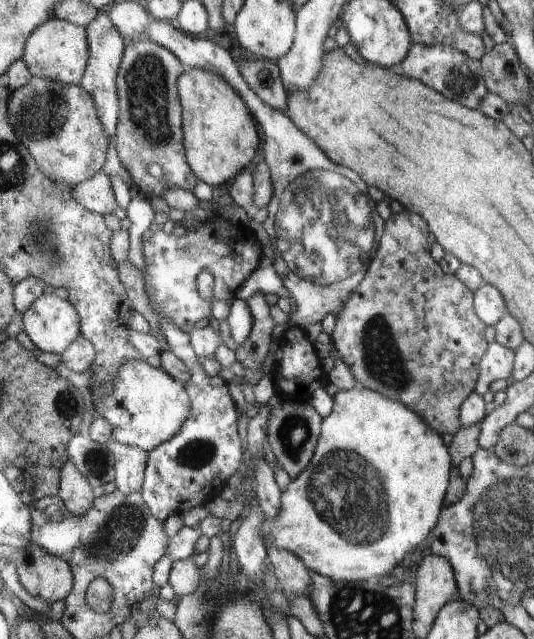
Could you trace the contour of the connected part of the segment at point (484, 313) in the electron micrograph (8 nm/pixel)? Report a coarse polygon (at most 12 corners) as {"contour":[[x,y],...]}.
{"contour":[[488,283],[475,291],[479,320],[495,326],[507,314],[502,294]]}

